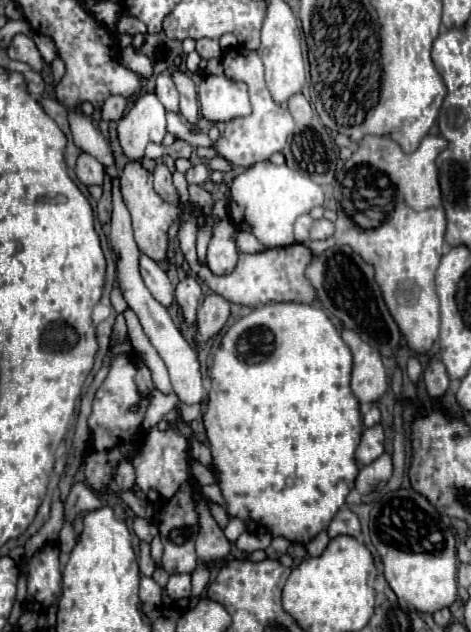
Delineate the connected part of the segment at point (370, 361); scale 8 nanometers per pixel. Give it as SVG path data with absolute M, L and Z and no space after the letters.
M342 330L342 338L352 350L354 366L352 366L352 380L350 388L360 404L376 402L384 396L388 384L386 384L386 370L382 364L382 358L370 344L362 342L356 332Z

